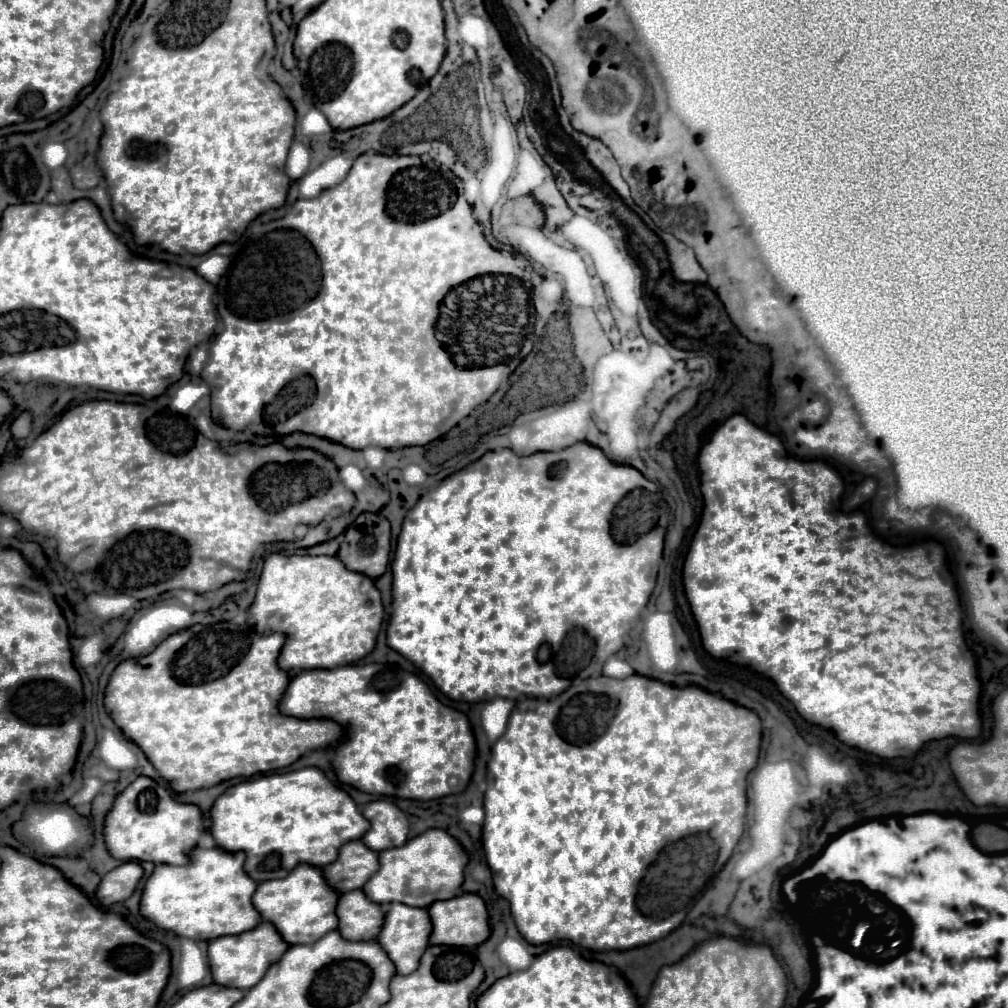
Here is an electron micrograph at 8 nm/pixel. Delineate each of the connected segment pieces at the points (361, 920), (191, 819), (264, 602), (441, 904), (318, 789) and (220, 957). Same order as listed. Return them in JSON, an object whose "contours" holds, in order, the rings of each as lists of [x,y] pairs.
{"contours":[[[[362,890],[338,898],[338,932],[344,940],[374,940],[384,922],[384,910],[366,898]]],[[[138,776],[116,798],[104,818],[104,844],[110,856],[120,862],[186,864],[186,852],[192,850],[204,832],[202,812],[194,804],[176,802],[170,792],[146,776]]],[[[270,554],[258,580],[254,602],[248,608],[248,624],[262,636],[282,632],[286,636],[278,656],[282,670],[308,670],[308,668],[336,668],[354,664],[372,652],[380,632],[384,608],[380,592],[368,576],[350,572],[336,556],[284,556]]],[[[458,894],[450,900],[438,900],[438,904],[430,904],[430,922],[434,924],[434,932],[430,932],[430,944],[446,944],[446,946],[478,946],[490,934],[488,930],[488,912],[486,904],[476,894]]],[[[318,768],[260,774],[234,784],[212,804],[210,822],[210,834],[216,846],[226,852],[244,852],[246,874],[256,882],[286,878],[298,864],[310,864],[316,868],[332,864],[346,842],[360,840],[370,828],[370,822],[358,812],[354,800],[344,790],[336,788]]],[[[260,922],[254,930],[236,934],[236,936],[220,936],[216,940],[208,942],[208,962],[212,970],[214,984],[222,984],[228,988],[246,990],[258,984],[262,978],[262,972],[274,962],[280,960],[282,952],[286,952],[288,944],[278,936],[276,928],[270,922]]]]}

